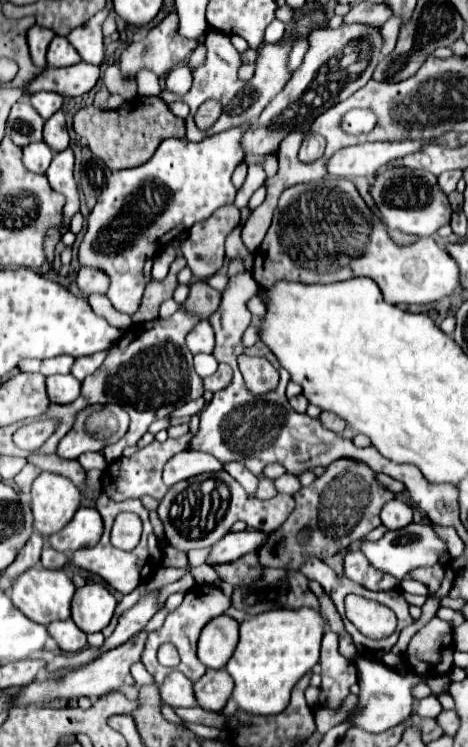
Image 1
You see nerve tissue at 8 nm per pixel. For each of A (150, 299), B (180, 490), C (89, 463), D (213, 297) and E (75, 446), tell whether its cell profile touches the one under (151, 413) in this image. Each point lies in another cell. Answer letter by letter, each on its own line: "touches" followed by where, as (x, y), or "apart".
A: touches (146, 322)
B: apart
C: touches (104, 458)
D: touches (190, 312)
E: touches (100, 403)

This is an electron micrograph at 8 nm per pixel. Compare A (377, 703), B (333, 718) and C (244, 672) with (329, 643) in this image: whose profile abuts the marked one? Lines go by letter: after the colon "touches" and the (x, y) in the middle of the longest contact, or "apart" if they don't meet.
A: touches (356, 670)
B: touches (337, 707)
C: touches (320, 647)

